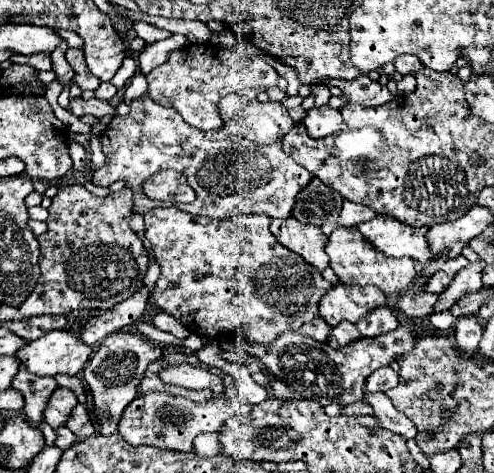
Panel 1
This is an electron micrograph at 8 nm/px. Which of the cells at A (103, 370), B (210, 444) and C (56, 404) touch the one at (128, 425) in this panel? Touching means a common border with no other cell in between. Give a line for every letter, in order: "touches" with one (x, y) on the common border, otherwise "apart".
A: touches (124, 411)
B: touches (201, 434)
C: apart

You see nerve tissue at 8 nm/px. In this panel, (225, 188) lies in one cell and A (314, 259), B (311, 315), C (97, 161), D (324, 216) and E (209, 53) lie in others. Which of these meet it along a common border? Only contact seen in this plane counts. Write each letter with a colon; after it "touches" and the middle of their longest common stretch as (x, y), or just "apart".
A: touches (281, 218)
B: touches (227, 218)
C: touches (103, 153)
D: touches (298, 193)
E: touches (185, 120)

